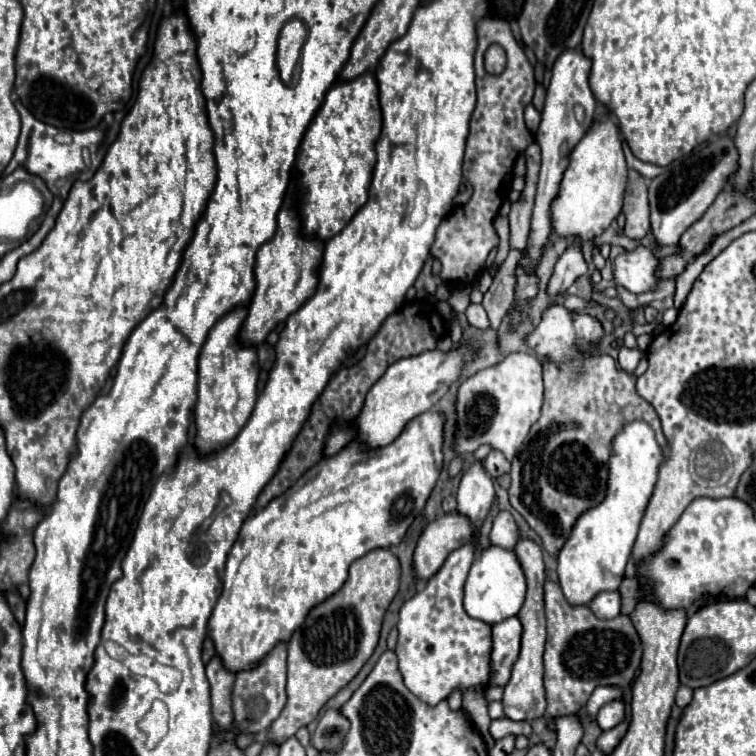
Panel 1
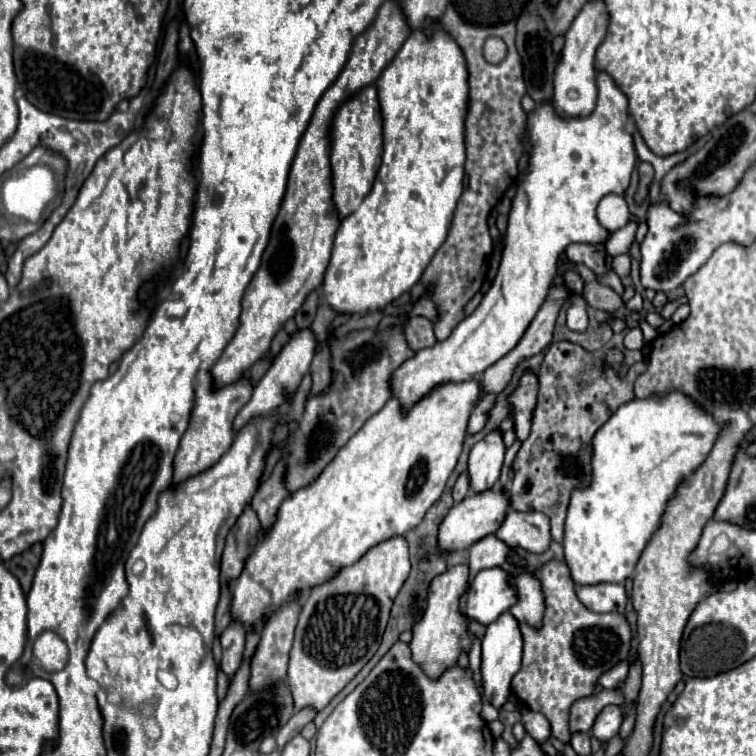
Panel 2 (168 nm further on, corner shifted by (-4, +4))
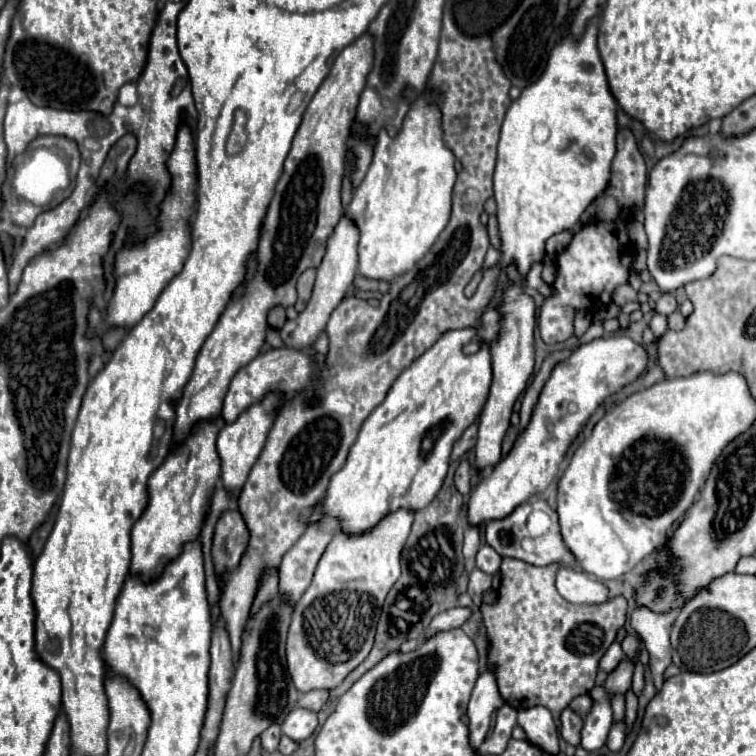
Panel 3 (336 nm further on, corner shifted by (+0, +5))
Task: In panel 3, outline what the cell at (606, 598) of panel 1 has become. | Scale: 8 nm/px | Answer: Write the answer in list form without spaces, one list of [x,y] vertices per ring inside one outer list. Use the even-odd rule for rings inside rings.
[[[561,567],[555,575],[555,587],[561,593],[561,597],[565,597],[571,603],[589,603],[589,605],[599,605],[603,601],[607,601],[607,587],[597,581],[591,579],[591,575],[583,573],[583,571],[575,571],[575,569],[567,569]]]

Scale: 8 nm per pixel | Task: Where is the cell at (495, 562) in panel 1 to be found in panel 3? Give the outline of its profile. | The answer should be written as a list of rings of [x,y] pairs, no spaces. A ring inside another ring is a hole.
[[[455,607],[455,609],[451,609],[451,611],[443,611],[443,613],[439,613],[439,615],[427,625],[427,629],[423,631],[423,637],[429,639],[429,637],[433,637],[435,633],[461,627],[461,625],[467,621],[469,615],[471,615],[471,611],[465,609],[465,607]]]

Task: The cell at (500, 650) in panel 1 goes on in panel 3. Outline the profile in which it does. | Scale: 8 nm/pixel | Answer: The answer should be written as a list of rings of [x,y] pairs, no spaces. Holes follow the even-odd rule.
[[[485,669],[475,683],[475,689],[467,707],[467,717],[469,717],[467,727],[469,727],[471,749],[479,749],[479,745],[485,741],[491,715],[501,705],[503,705],[503,699],[499,697],[493,671]]]

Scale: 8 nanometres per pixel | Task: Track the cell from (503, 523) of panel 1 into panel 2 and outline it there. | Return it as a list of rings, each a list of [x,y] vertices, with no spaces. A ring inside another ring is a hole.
[[[509,510],[503,524],[495,532],[499,540],[509,544],[511,548],[521,546],[529,552],[545,552],[551,534],[549,534],[549,518],[539,512],[517,512]]]

